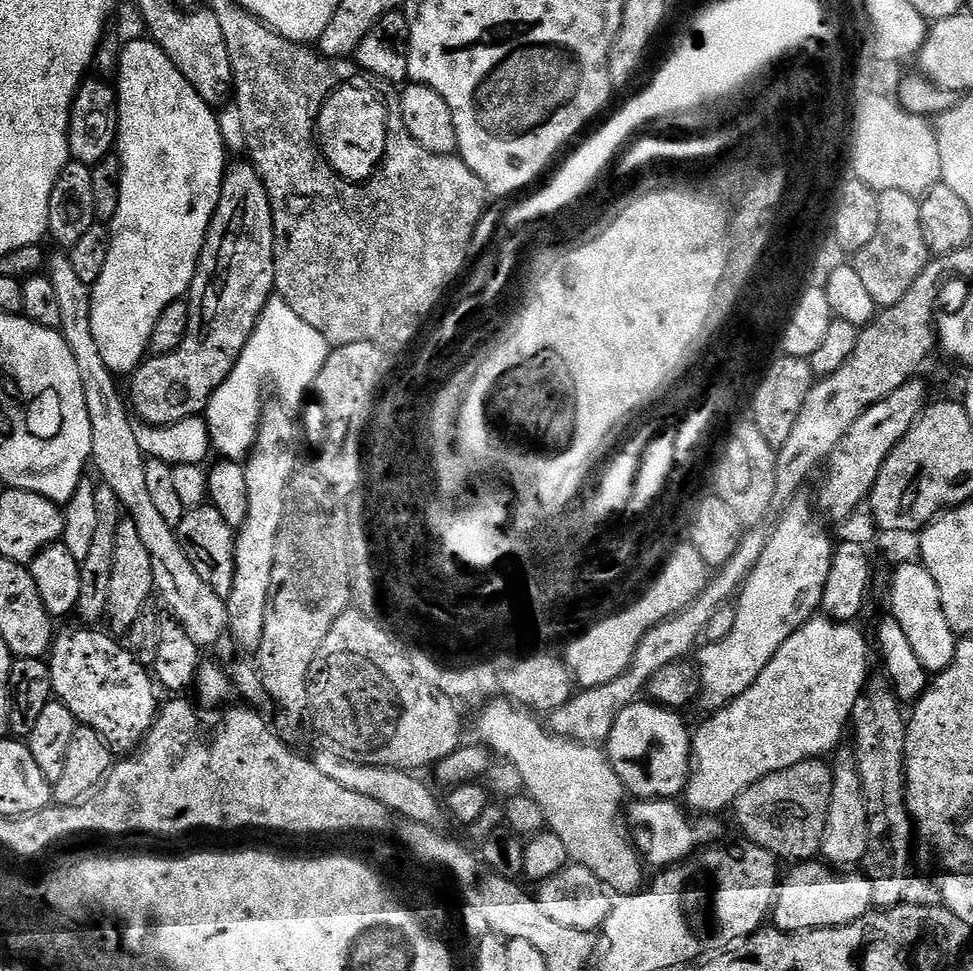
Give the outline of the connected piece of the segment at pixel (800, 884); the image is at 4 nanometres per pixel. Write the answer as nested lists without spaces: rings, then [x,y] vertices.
[[[797,863],[793,867],[796,869],[785,880],[783,877],[782,883],[777,887],[776,902],[772,906],[770,920],[778,930],[801,932],[815,928],[837,928],[860,920],[873,911],[872,884],[867,875],[856,870],[837,874],[827,863],[816,863]]]

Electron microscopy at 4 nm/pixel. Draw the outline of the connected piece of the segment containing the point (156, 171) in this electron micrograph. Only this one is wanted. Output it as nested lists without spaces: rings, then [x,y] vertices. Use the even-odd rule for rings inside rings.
[[[151,38],[143,39],[129,39],[123,45],[119,76],[114,81],[116,101],[120,111],[120,135],[118,137],[120,197],[118,198],[118,214],[110,221],[110,254],[106,254],[106,267],[102,270],[98,282],[91,285],[92,317],[90,326],[94,330],[94,343],[98,346],[98,354],[102,354],[102,362],[106,362],[106,366],[113,374],[121,374],[120,372],[131,374],[140,367],[148,352],[150,334],[154,332],[154,322],[158,322],[158,314],[162,314],[162,310],[166,310],[166,306],[170,306],[170,302],[187,297],[192,286],[192,279],[196,276],[196,267],[204,249],[204,239],[208,233],[208,227],[220,201],[220,191],[224,185],[226,171],[226,163],[224,164],[226,145],[213,105],[206,103],[198,94],[198,90],[194,90],[194,86],[190,86],[190,82],[186,82],[186,78],[182,78],[178,66],[174,66],[174,62],[170,62],[168,55]]]

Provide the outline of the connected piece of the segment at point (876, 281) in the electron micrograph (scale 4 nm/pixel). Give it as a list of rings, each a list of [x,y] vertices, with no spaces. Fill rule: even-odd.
[[[890,190],[879,193],[880,222],[878,234],[874,234],[871,242],[854,256],[854,267],[858,270],[858,278],[862,278],[870,298],[874,298],[877,309],[883,310],[900,301],[902,294],[914,286],[914,278],[922,274],[928,265],[930,253],[928,242],[922,232],[922,214],[920,200],[903,193],[902,190]]]

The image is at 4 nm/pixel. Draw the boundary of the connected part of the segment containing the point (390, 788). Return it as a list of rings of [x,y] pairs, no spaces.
[[[335,751],[320,752],[314,756],[314,762],[326,778],[334,778],[334,782],[346,786],[346,790],[354,790],[354,794],[366,794],[366,798],[374,798],[383,808],[393,813],[401,812],[408,822],[435,825],[436,819],[442,816],[442,804],[432,797],[432,792],[419,780],[419,775],[399,768],[379,768],[376,764],[362,764],[359,760],[345,758]]]

